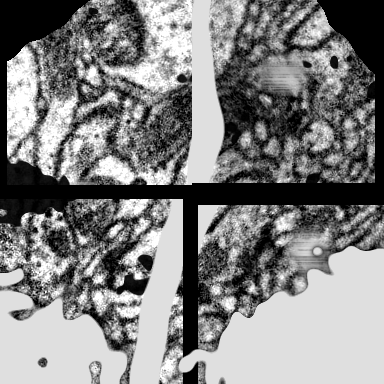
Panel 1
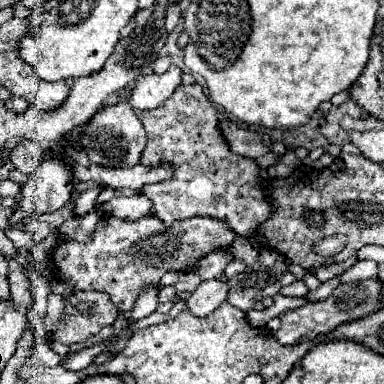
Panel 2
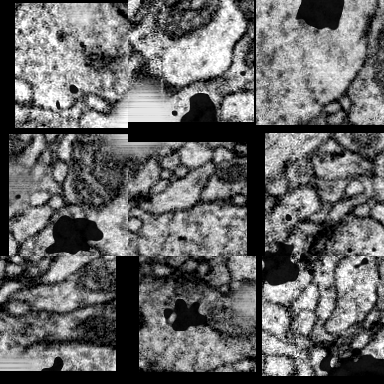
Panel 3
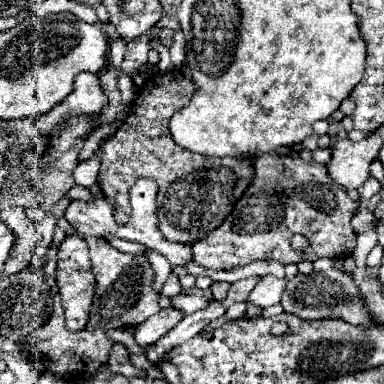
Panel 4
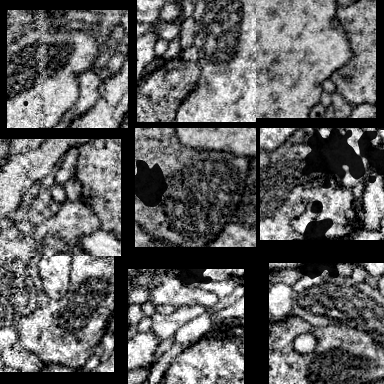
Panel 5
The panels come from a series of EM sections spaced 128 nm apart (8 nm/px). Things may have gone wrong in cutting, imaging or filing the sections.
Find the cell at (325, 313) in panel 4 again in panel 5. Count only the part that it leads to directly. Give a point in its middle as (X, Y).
(322, 302)

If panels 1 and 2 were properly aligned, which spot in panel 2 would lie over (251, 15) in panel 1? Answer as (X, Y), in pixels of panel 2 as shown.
(343, 93)

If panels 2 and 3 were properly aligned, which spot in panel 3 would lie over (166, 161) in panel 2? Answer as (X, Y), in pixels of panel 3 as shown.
(53, 36)

